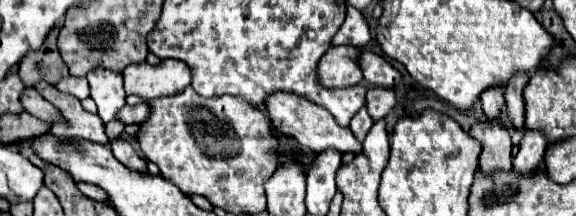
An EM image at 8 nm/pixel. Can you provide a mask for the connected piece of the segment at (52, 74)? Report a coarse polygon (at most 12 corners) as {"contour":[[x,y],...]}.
{"contour":[[55,27],[41,49],[21,59],[25,87],[57,83],[67,75]]}

